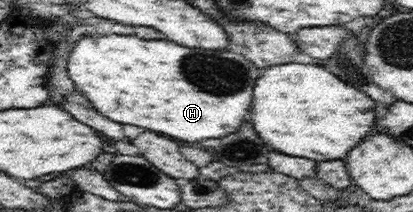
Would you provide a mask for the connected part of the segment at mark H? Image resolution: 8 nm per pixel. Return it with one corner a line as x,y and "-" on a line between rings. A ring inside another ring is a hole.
115,33
90,35
80,39
72,47
66,63
70,79
108,119
146,127
190,143
200,139
218,139
238,131
244,117
250,113
252,89
261,72
254,62
246,59
238,49
190,49
174,41
144,41
136,35

